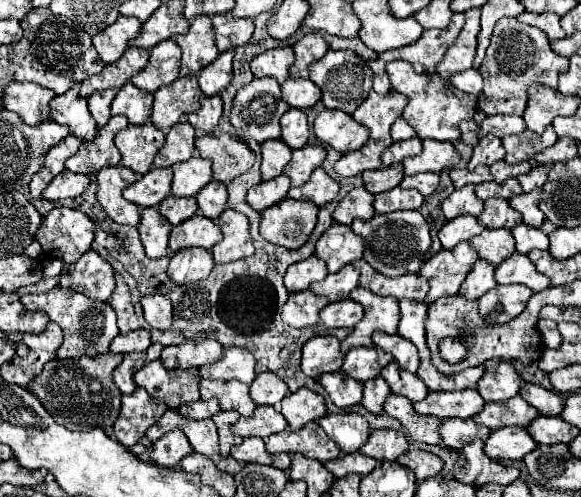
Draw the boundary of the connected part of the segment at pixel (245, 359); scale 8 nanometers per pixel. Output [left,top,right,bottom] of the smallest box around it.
[200,347,256,385]

